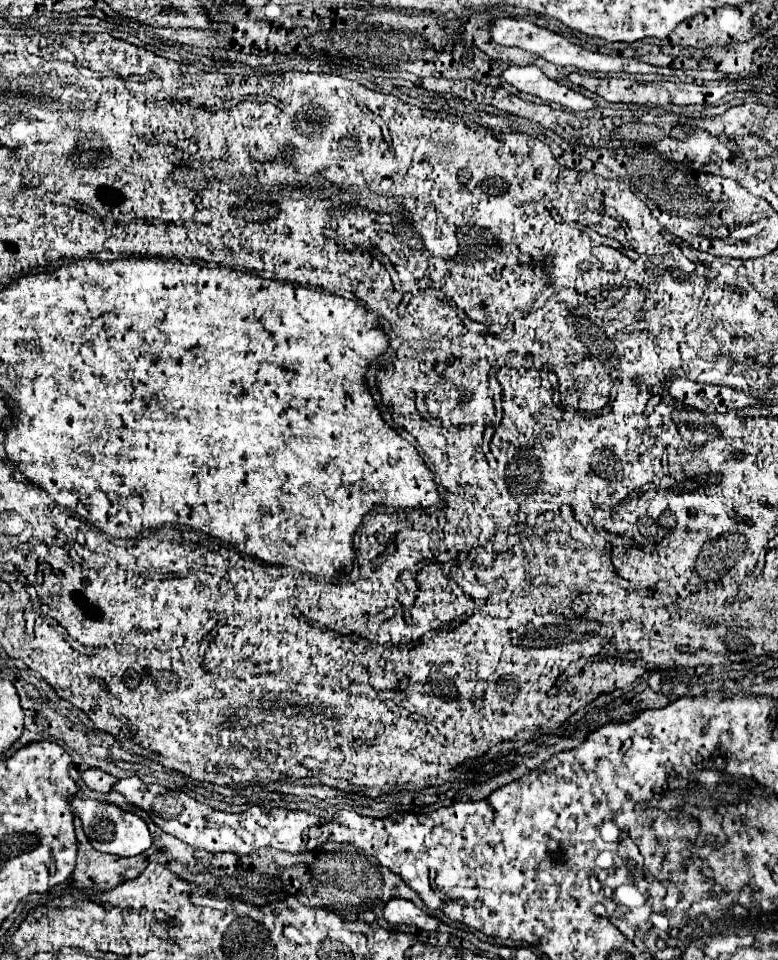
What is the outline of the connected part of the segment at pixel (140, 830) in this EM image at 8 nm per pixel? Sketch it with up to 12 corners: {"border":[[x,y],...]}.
{"border":[[111,802],[71,806],[95,850],[137,856],[151,846],[139,814]]}

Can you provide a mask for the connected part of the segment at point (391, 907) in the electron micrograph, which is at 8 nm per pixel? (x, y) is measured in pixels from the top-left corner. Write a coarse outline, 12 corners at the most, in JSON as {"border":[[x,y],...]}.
{"border":[[393,898],[385,904],[389,924],[411,924],[427,932],[439,930],[439,918],[413,902]]}

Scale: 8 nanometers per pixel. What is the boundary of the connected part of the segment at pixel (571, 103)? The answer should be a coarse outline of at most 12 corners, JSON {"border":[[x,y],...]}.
{"border":[[509,66],[503,78],[519,92],[571,112],[595,100],[547,78],[537,66]]}

